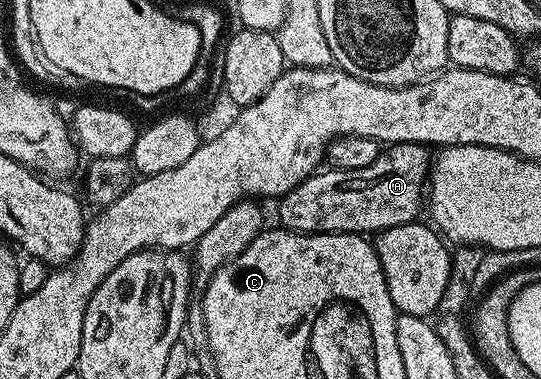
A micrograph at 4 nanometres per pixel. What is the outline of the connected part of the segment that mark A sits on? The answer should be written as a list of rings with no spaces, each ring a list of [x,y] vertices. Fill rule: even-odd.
[[[400,143],[383,148],[378,158],[360,171],[340,171],[327,168],[326,173],[315,171],[292,191],[288,191],[277,202],[278,217],[283,226],[296,233],[357,233],[377,235],[397,225],[408,225],[424,209],[424,194],[428,189],[428,178],[432,164],[432,153],[427,146],[416,143]]]

